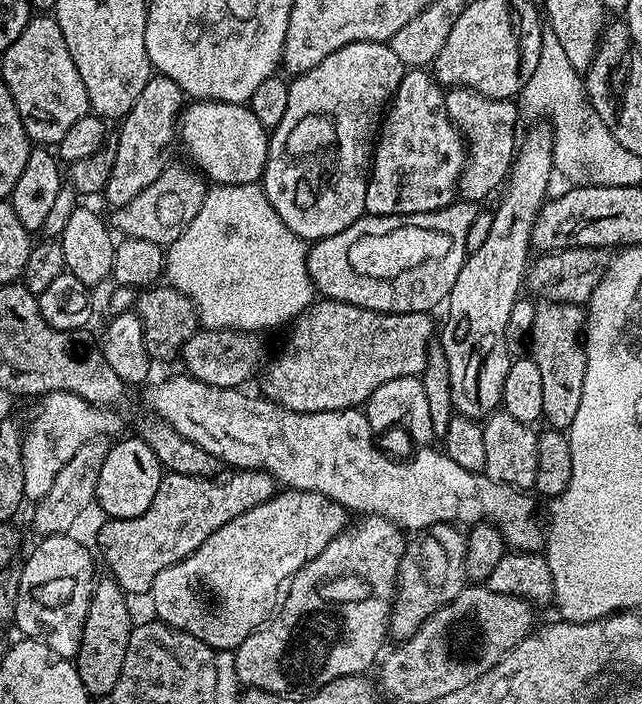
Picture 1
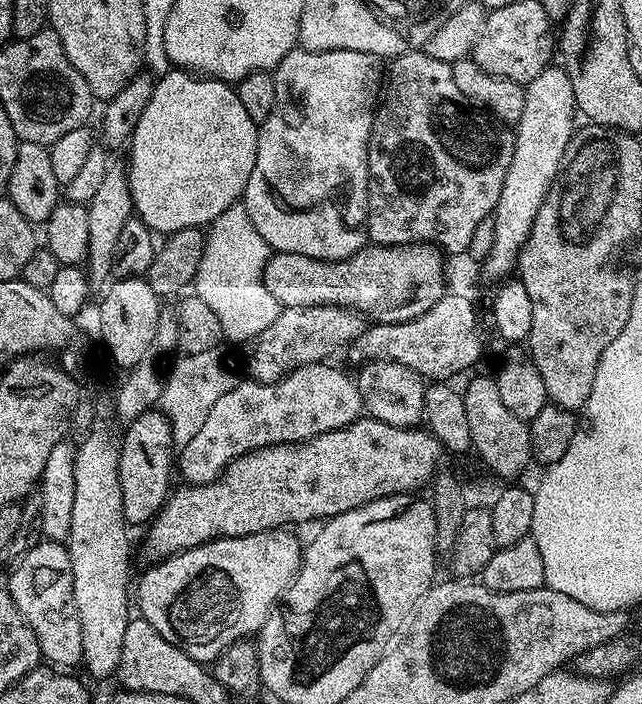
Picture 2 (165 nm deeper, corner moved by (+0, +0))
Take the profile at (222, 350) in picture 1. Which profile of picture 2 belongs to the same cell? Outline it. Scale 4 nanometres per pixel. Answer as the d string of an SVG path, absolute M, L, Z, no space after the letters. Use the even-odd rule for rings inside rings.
M319 304L318 306L306 306L305 308L285 308L280 311L278 318L262 334L258 334L253 340L247 341L244 352L244 364L248 367L247 375L251 379L260 381L261 384L272 384L275 380L288 376L294 370L298 370L307 364L319 364L327 361L328 356L340 352L348 343L359 341L366 327L366 320L355 308L346 308L341 304Z

